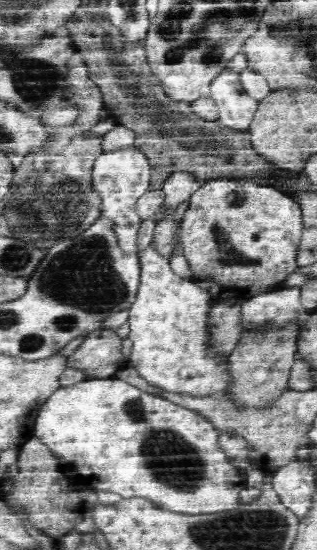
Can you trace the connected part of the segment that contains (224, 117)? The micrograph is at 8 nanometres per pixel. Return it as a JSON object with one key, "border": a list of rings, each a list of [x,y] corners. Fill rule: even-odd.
{"border":[[[224,70],[207,89],[219,111],[219,122],[234,130],[247,130],[252,125],[259,101],[245,95],[236,72]]]}

